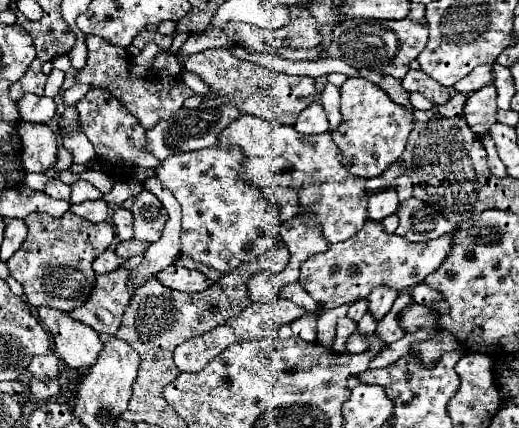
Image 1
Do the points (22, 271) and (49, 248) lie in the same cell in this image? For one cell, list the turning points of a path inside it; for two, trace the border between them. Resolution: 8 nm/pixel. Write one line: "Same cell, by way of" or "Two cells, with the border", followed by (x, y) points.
Same cell, by way of (23, 271)

